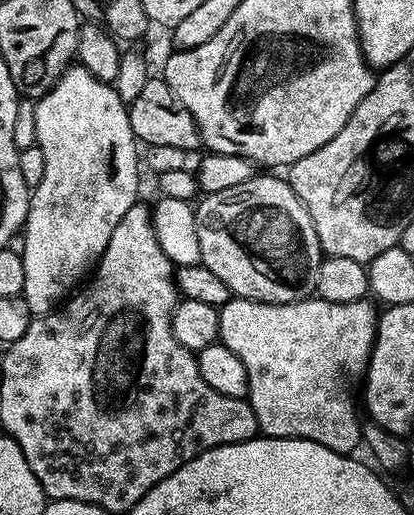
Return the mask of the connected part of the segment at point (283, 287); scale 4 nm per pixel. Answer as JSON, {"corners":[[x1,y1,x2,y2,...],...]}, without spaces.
{"corners":[[254,175,251,179,247,179,247,183,239,183,239,187,227,187,227,191,215,191,214,193,204,194,196,202,196,205,197,249,201,252,201,255,199,254,200,264,206,265,211,271,211,275,217,276,218,279,223,279,223,283,227,283,229,292,233,297,242,297,248,301,262,301,268,305,286,305,287,303,295,303,296,301,310,300,316,294,319,267,323,260,319,235,311,223,311,215,307,211,307,207,299,199,299,195,295,195,295,191,290,187,288,180,284,176,261,177,261,175]]}

